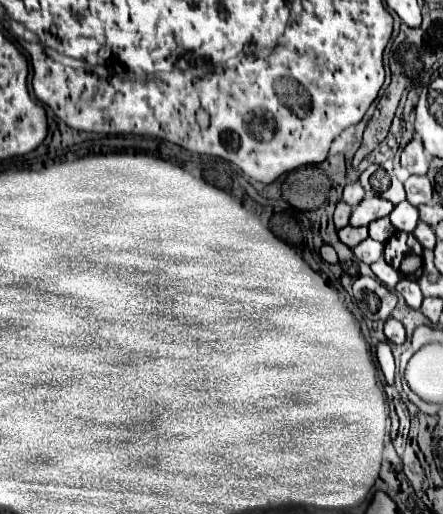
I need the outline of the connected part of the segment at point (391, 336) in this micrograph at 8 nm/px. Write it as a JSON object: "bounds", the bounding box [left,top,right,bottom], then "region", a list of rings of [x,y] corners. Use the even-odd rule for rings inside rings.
{"bounds":[384,317,406,345],"region":[[[390,317],[386,321],[386,325],[384,325],[384,333],[386,333],[388,341],[392,341],[396,345],[402,345],[406,341],[406,331],[404,331],[404,327],[402,327],[402,323],[398,319]]]}

